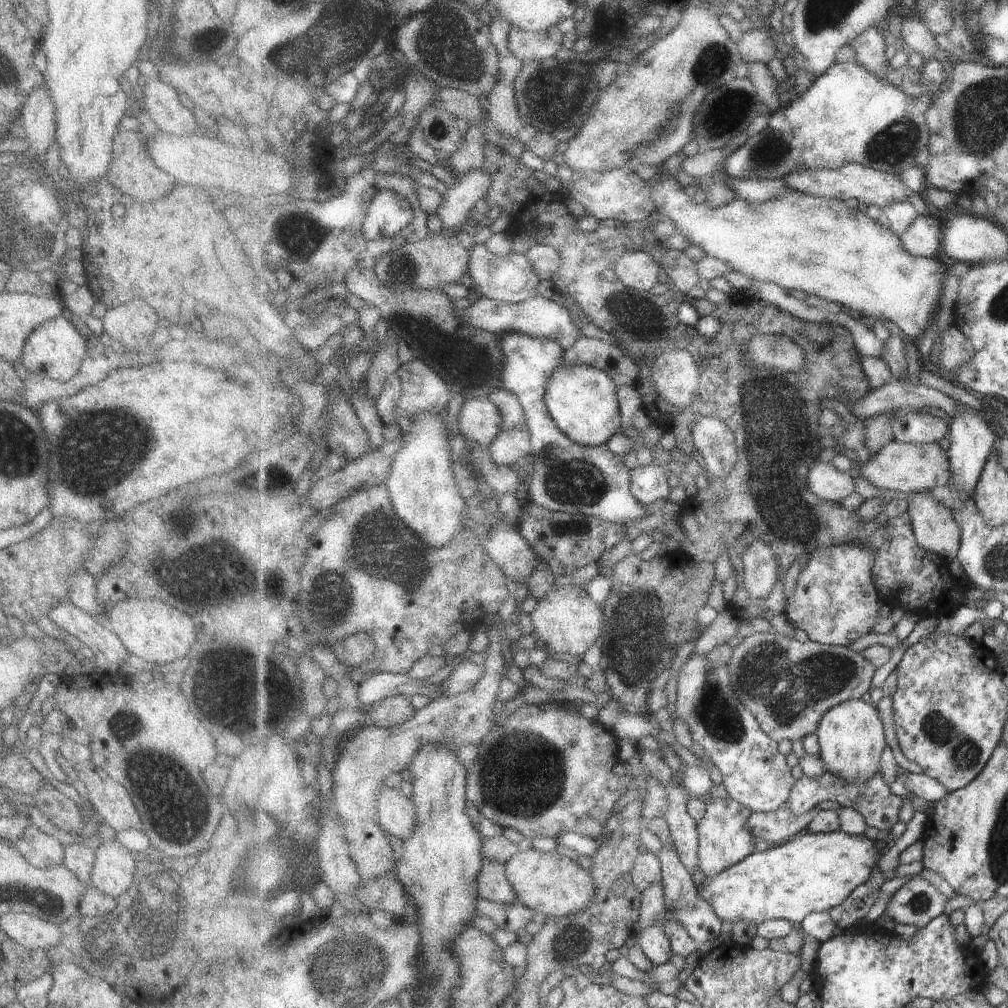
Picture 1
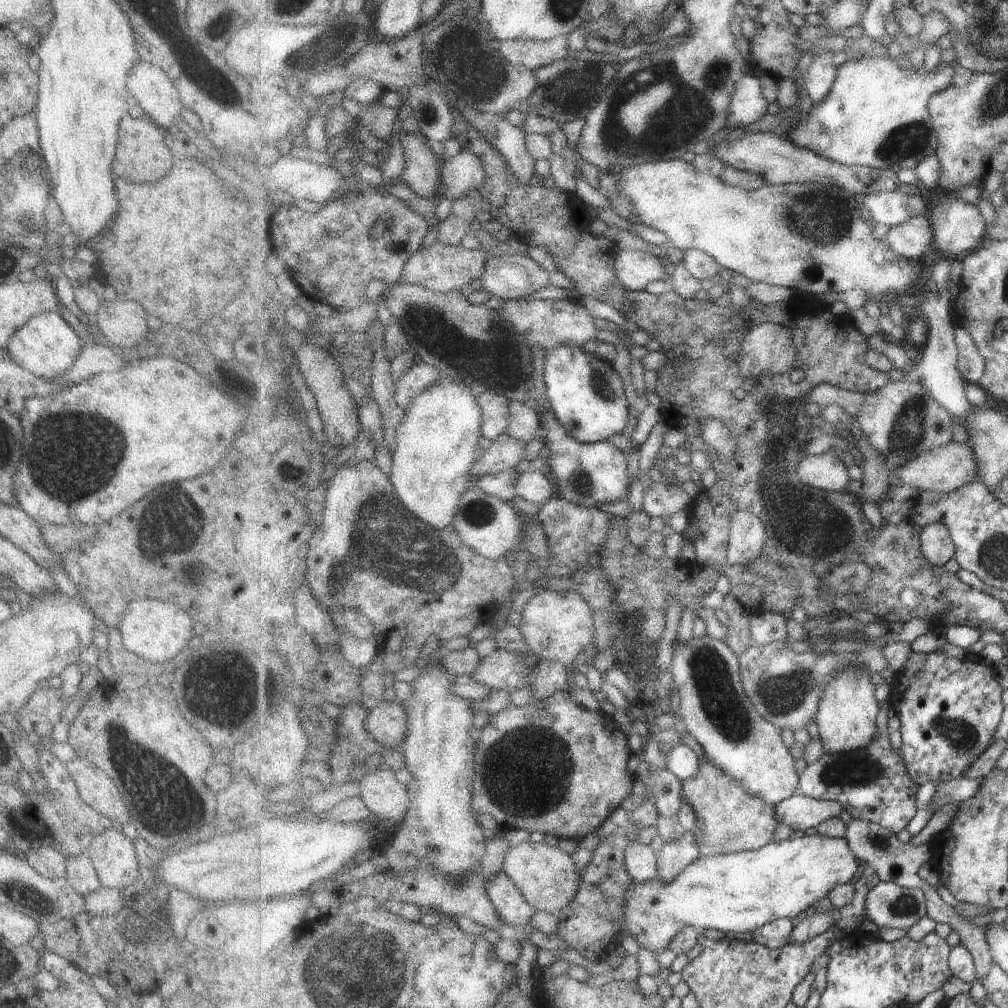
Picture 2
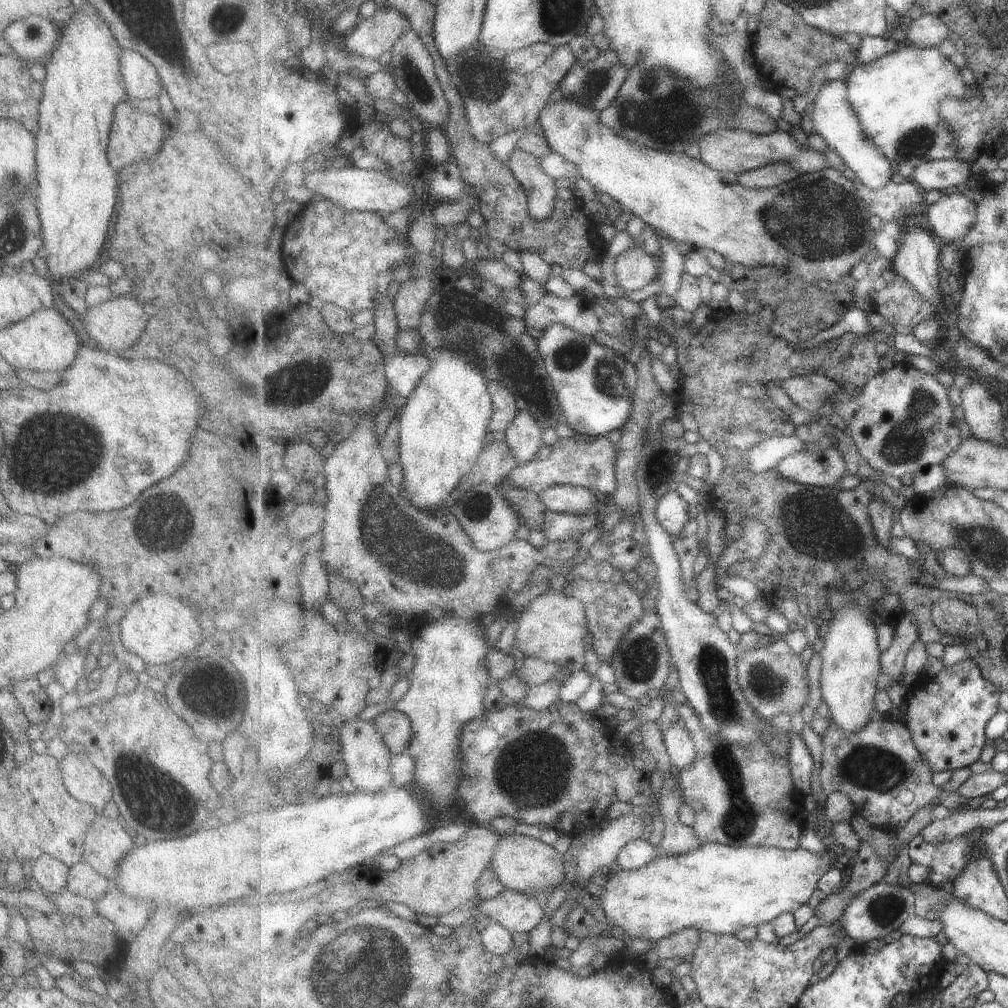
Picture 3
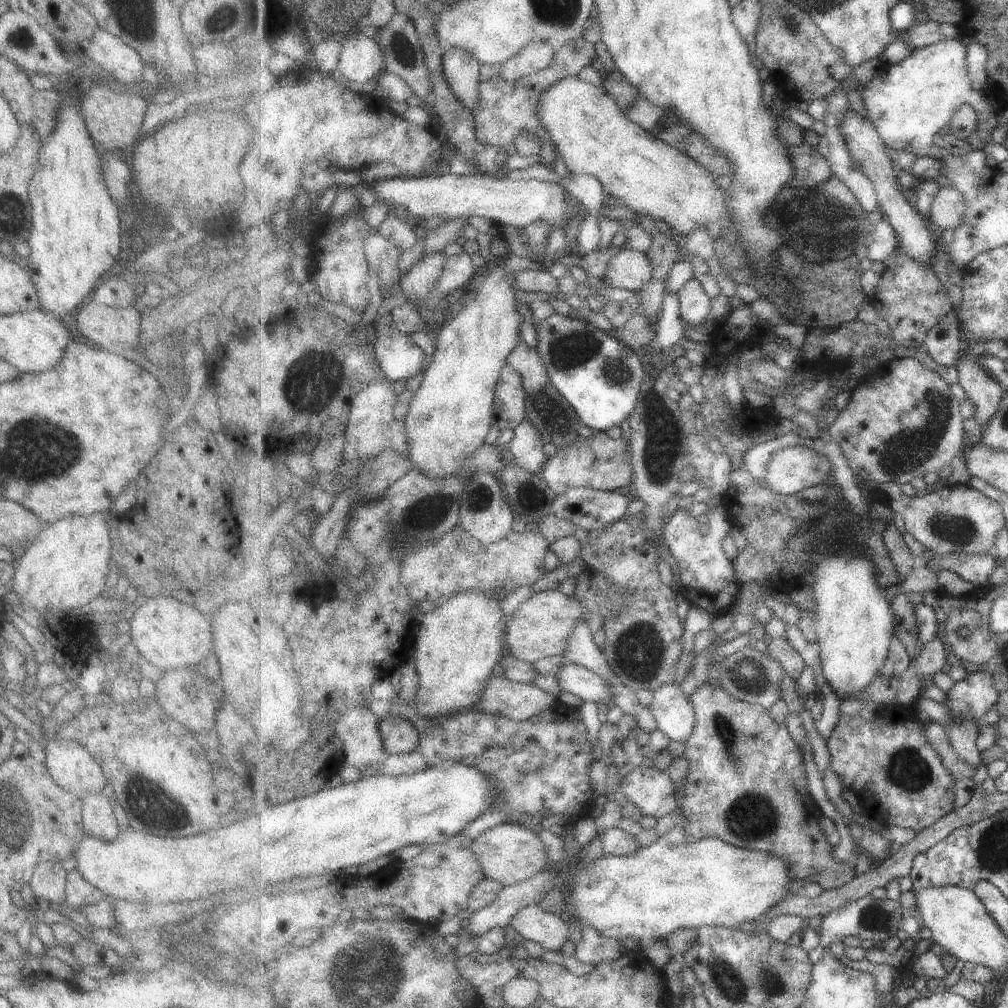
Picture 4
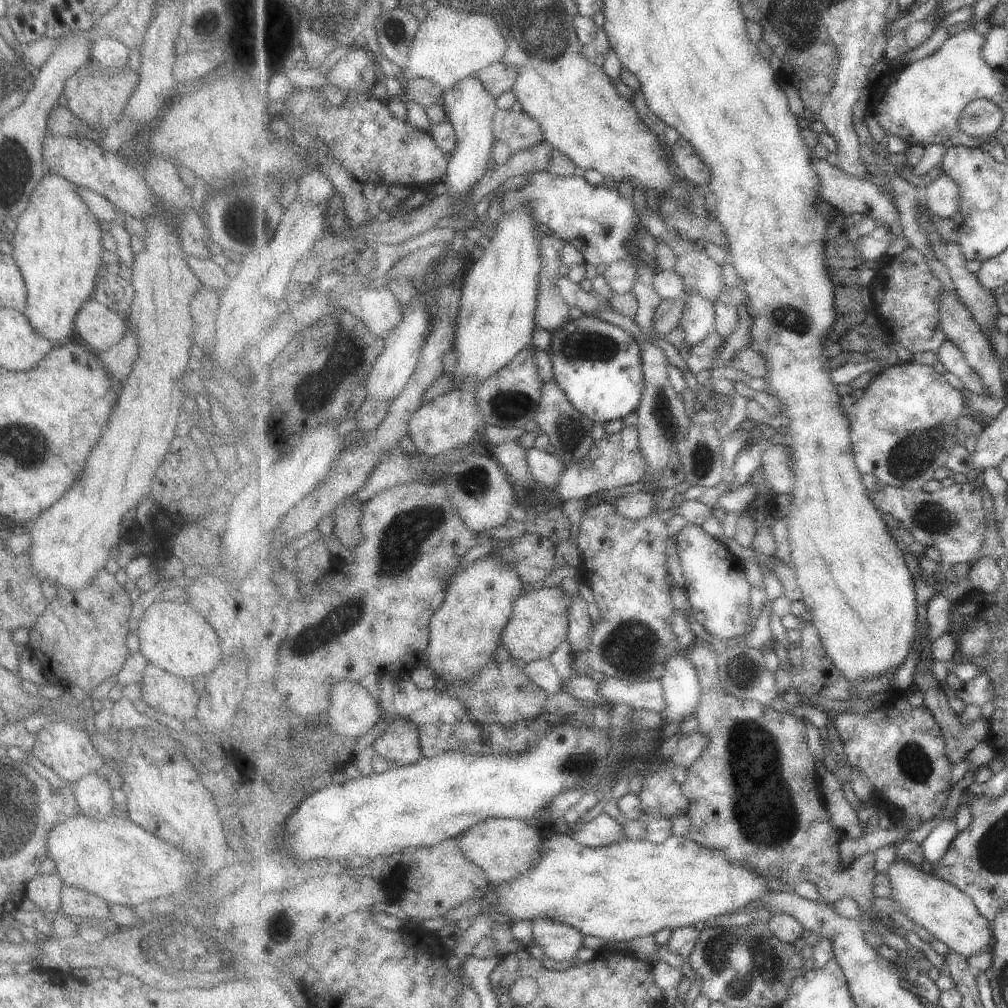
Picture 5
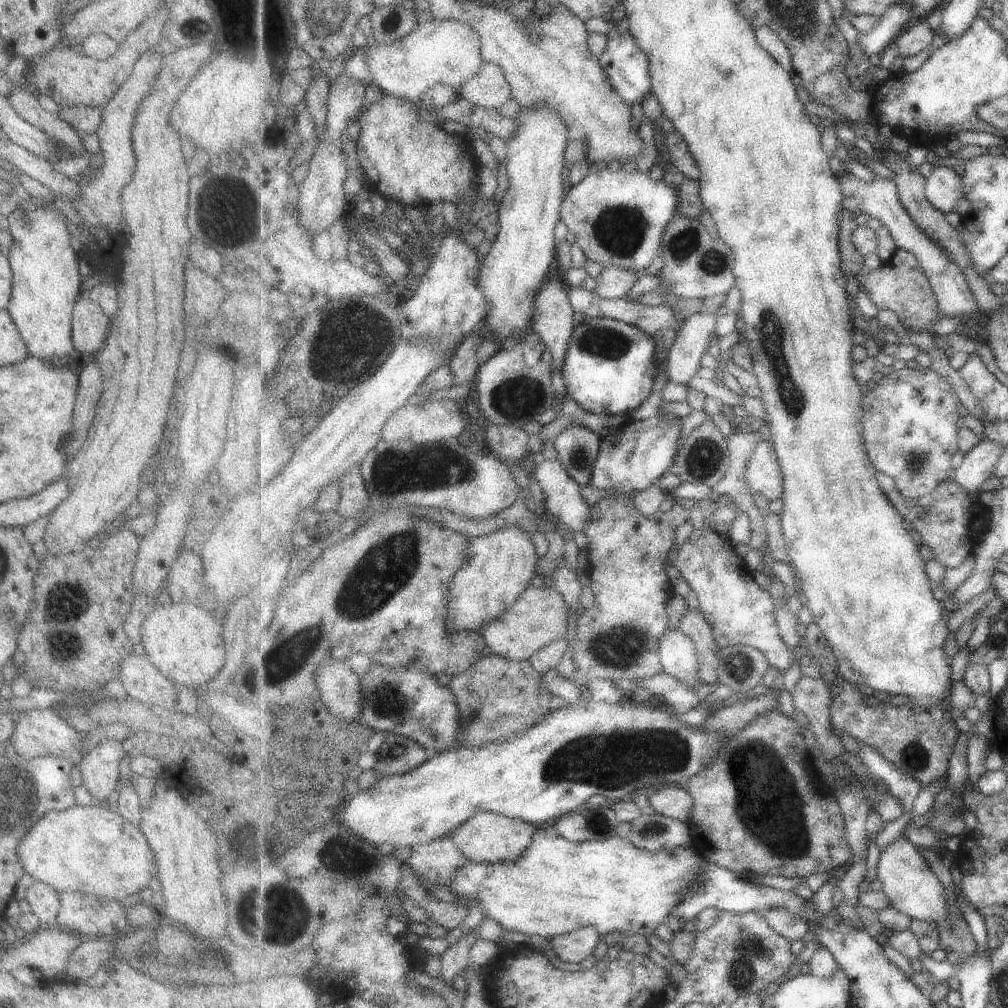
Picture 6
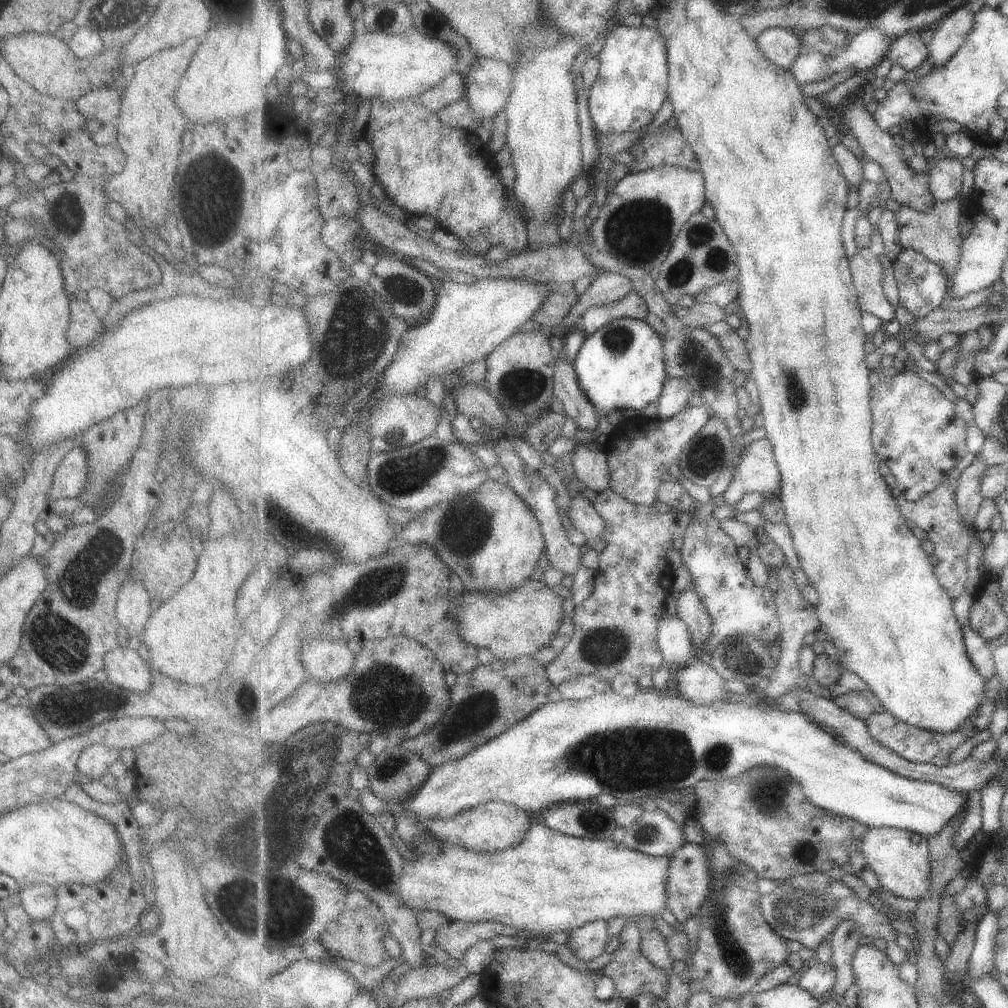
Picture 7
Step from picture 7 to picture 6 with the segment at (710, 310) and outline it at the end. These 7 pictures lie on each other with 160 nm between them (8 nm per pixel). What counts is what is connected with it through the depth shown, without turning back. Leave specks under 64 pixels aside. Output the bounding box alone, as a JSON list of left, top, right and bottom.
[567,285,685,333]

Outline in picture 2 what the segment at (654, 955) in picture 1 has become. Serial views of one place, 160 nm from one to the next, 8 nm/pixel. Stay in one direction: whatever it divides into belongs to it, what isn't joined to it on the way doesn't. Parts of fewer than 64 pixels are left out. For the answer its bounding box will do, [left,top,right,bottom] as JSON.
[625,833,862,952]

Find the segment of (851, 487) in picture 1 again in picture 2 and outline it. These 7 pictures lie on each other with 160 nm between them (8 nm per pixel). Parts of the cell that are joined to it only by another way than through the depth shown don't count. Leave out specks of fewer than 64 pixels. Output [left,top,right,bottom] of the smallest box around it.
[797,449,851,492]

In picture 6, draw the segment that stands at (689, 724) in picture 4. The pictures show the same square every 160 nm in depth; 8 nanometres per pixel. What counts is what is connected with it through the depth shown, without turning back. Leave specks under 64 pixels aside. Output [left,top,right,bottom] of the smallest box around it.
[659,629,700,687]

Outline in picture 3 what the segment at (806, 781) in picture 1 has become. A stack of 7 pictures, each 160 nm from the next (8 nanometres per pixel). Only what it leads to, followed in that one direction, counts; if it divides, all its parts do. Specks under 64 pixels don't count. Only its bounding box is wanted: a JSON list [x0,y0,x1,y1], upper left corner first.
[820,720,967,833]

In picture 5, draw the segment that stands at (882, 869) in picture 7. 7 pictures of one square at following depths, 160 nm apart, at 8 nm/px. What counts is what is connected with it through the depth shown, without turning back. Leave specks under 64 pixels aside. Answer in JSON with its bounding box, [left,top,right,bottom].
[887,856,994,959]

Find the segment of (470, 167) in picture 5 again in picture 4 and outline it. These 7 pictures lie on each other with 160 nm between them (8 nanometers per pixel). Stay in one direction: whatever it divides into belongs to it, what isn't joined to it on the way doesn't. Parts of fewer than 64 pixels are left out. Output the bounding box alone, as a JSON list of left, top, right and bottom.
[443,47,481,114]

